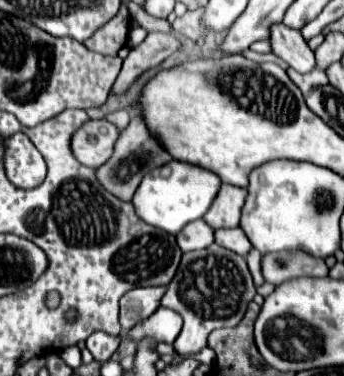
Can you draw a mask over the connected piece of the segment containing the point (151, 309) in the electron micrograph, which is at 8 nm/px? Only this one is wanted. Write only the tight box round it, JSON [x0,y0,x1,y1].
[121,287,165,331]

